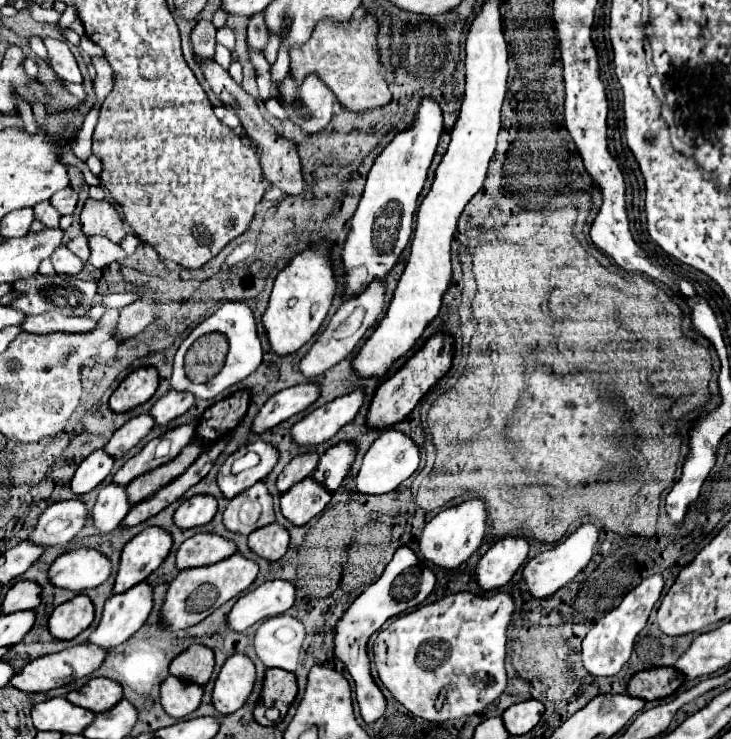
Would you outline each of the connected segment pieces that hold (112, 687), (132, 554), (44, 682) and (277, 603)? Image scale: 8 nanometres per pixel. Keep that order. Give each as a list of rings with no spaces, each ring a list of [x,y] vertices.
[[[91,678],[83,688],[69,692],[67,700],[75,706],[81,706],[91,712],[95,710],[95,714],[99,714],[99,712],[107,712],[119,700],[123,700],[123,692],[115,680]]]
[[[147,528],[135,536],[121,554],[119,572],[115,578],[113,594],[123,594],[139,582],[145,582],[155,572],[171,550],[171,536],[161,528]]]
[[[79,644],[73,648],[67,648],[63,652],[51,654],[51,656],[41,656],[39,660],[29,662],[23,670],[19,670],[9,684],[25,694],[37,694],[37,692],[49,692],[53,688],[59,688],[61,682],[73,680],[73,678],[83,678],[89,676],[95,668],[99,668],[99,664],[105,660],[107,652],[99,652],[99,648],[93,648],[93,644]]]
[[[269,580],[241,596],[227,616],[227,628],[245,632],[259,620],[279,616],[295,602],[295,586],[285,580]]]

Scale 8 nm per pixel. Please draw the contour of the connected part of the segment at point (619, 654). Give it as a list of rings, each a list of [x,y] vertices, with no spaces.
[[[653,574],[649,578],[645,578],[637,588],[633,588],[617,608],[613,608],[603,620],[599,620],[589,634],[583,640],[583,650],[581,650],[581,658],[583,658],[583,666],[589,674],[593,676],[615,676],[623,664],[629,660],[631,652],[633,652],[633,644],[637,634],[645,628],[647,618],[655,606],[655,602],[659,600],[661,592],[663,592],[665,580],[663,574]]]

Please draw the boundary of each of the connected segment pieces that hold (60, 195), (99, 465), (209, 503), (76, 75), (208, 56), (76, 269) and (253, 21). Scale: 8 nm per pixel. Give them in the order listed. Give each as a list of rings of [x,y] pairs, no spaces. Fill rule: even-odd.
[[[63,188],[51,196],[51,204],[59,210],[61,216],[73,214],[77,202],[79,202],[79,194],[73,188]]]
[[[103,450],[93,452],[91,456],[87,456],[79,464],[79,468],[77,468],[77,472],[75,472],[73,480],[71,480],[71,490],[77,496],[91,492],[95,486],[99,486],[109,476],[111,468],[113,468],[111,456],[107,456]]]
[[[193,496],[191,500],[185,500],[177,508],[173,522],[175,522],[175,526],[189,530],[189,528],[209,524],[213,520],[215,512],[217,512],[217,500],[213,496]]]
[[[45,38],[43,42],[47,46],[47,52],[49,52],[49,58],[51,58],[55,72],[67,82],[83,84],[83,76],[79,72],[79,66],[77,66],[75,56],[71,54],[67,42],[65,40],[53,40],[53,38]]]
[[[201,20],[197,22],[197,26],[191,30],[189,34],[189,42],[191,42],[191,48],[193,48],[193,54],[197,60],[213,60],[215,56],[215,26],[213,22],[209,20]]]
[[[59,246],[59,248],[51,254],[51,262],[53,262],[57,274],[77,276],[77,274],[83,270],[83,262],[81,262],[67,246]]]
[[[263,12],[253,14],[249,18],[249,28],[247,28],[247,42],[249,42],[249,46],[255,48],[255,50],[263,50],[265,44],[267,44],[267,36],[269,36],[269,30],[267,30]]]

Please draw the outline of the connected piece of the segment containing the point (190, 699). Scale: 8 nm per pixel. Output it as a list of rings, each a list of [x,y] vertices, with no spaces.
[[[169,676],[161,684],[161,706],[171,718],[177,718],[177,720],[197,710],[201,704],[201,696],[203,696],[203,688],[187,680]]]

